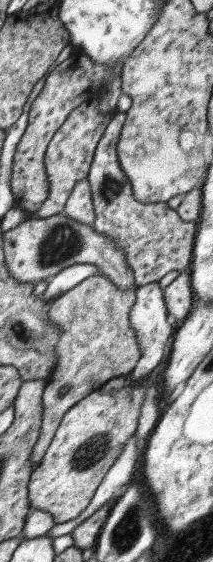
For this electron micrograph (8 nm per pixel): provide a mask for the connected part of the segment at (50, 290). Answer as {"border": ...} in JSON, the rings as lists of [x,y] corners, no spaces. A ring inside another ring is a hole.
{"border":[[[74,264],[74,266],[68,266],[64,270],[60,270],[58,274],[55,274],[48,280],[46,291],[43,294],[43,299],[46,302],[51,302],[54,299],[58,299],[62,294],[72,290],[74,286],[83,282],[84,279],[91,277],[92,275],[100,275],[100,270],[92,264]]]}

